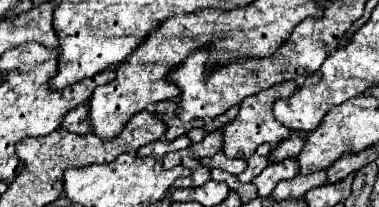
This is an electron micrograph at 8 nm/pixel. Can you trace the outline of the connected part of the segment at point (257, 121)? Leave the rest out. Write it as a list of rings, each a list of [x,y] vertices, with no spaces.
[[[288,80],[288,82],[280,82],[276,84],[276,88],[266,88],[264,92],[258,92],[258,94],[252,94],[248,96],[248,100],[242,100],[240,104],[240,112],[238,116],[228,122],[224,126],[224,146],[222,146],[222,152],[226,158],[242,158],[246,160],[248,156],[254,154],[254,150],[260,146],[260,144],[278,144],[282,142],[284,138],[288,138],[290,130],[284,128],[272,114],[272,104],[280,98],[288,98],[294,90],[298,88],[298,84],[294,80]]]

